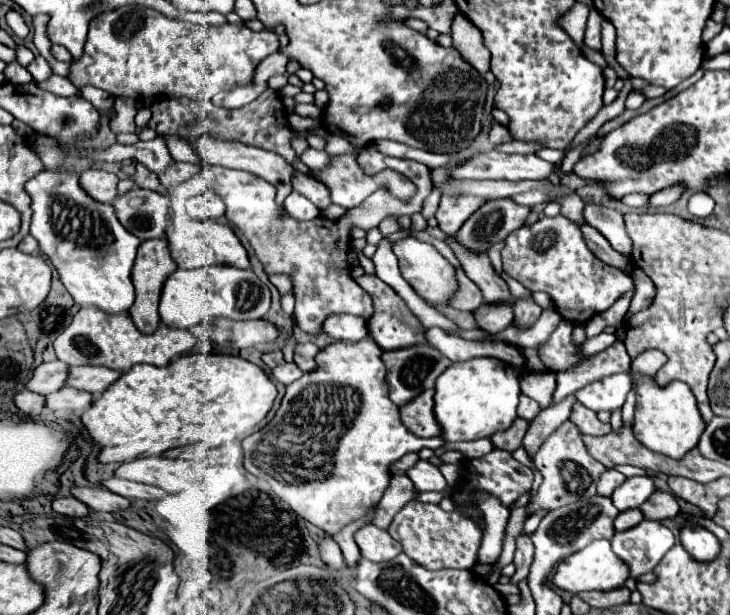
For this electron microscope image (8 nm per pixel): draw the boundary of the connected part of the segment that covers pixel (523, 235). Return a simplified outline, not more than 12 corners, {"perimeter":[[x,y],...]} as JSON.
{"perimeter":[[576,224],[514,230],[504,272],[546,292],[574,326],[632,288],[588,250]]}

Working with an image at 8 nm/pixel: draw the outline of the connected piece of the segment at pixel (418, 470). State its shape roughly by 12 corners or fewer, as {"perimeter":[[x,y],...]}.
{"perimeter":[[428,460],[406,472],[418,492],[444,492],[444,476]]}

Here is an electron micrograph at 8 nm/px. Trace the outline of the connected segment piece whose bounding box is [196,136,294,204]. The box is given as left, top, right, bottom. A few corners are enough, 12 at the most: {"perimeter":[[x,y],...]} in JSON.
{"perimeter":[[196,140],[200,158],[252,172],[276,186],[276,202],[290,194],[294,166],[276,152]]}

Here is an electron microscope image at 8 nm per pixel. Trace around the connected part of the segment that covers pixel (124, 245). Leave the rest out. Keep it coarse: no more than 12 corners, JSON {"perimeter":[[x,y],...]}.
{"perimeter":[[76,174],[26,182],[30,234],[78,306],[134,302],[140,240]]}

